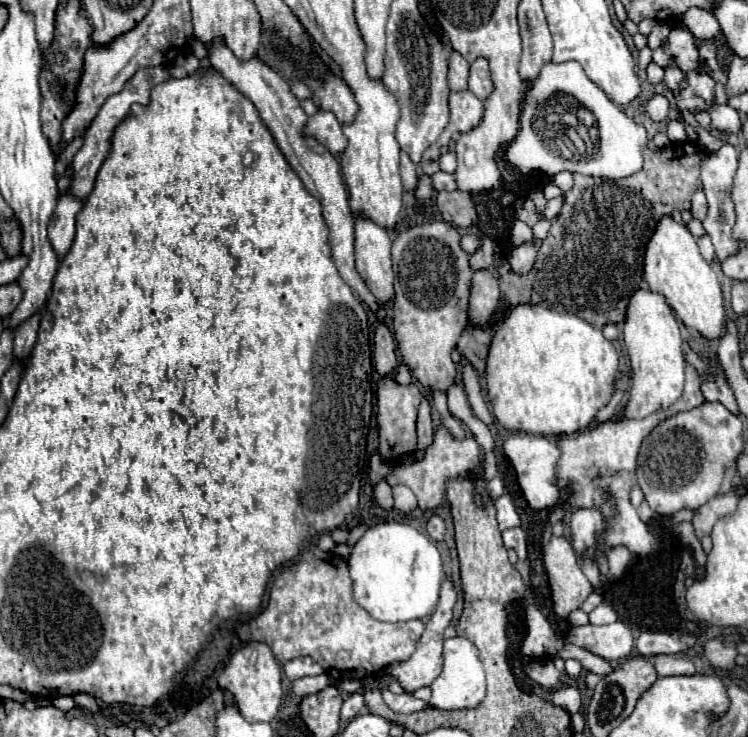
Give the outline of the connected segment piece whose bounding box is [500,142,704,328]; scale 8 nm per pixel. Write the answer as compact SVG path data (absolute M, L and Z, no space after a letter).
M692 142L670 144L658 152L644 148L644 168L640 174L632 174L618 182L590 178L574 174L574 186L564 192L564 206L558 218L552 222L552 228L546 240L538 248L534 268L524 276L514 276L506 272L500 276L500 292L512 304L540 304L550 310L570 312L596 328L604 324L622 324L630 296L640 288L642 270L644 270L644 252L650 236L656 230L656 224L662 216L670 216L674 210L690 210L692 194L702 188L700 182L700 160L704 150Z

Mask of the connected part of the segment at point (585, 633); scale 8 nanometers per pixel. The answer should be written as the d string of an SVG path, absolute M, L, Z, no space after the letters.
M622 620L606 626L576 626L570 630L570 642L602 656L608 662L628 658L634 648L632 630Z

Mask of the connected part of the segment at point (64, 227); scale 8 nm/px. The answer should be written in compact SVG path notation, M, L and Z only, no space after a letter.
M62 194L58 198L54 220L50 220L48 236L60 258L70 250L70 246L74 242L74 232L76 232L74 224L76 224L76 214L80 210L82 210L82 200L74 198L70 194Z

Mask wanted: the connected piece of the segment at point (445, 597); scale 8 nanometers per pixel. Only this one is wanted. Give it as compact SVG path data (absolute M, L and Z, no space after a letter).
M444 578L442 582L442 590L440 590L440 602L436 606L436 612L432 614L430 622L426 624L426 630L418 642L418 648L416 652L408 658L408 660L402 660L402 662L394 662L386 668L386 674L392 674L398 678L398 682L412 694L416 688L422 688L422 686L430 686L432 680L442 672L442 644L444 644L444 630L446 626L450 626L452 622L452 608L456 604L456 588L452 584L452 578Z

